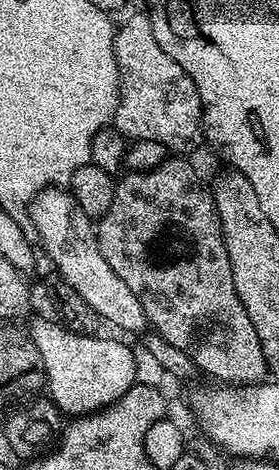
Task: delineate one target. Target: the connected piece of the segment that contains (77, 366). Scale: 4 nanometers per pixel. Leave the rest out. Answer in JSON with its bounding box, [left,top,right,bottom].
[29,319,136,416]

